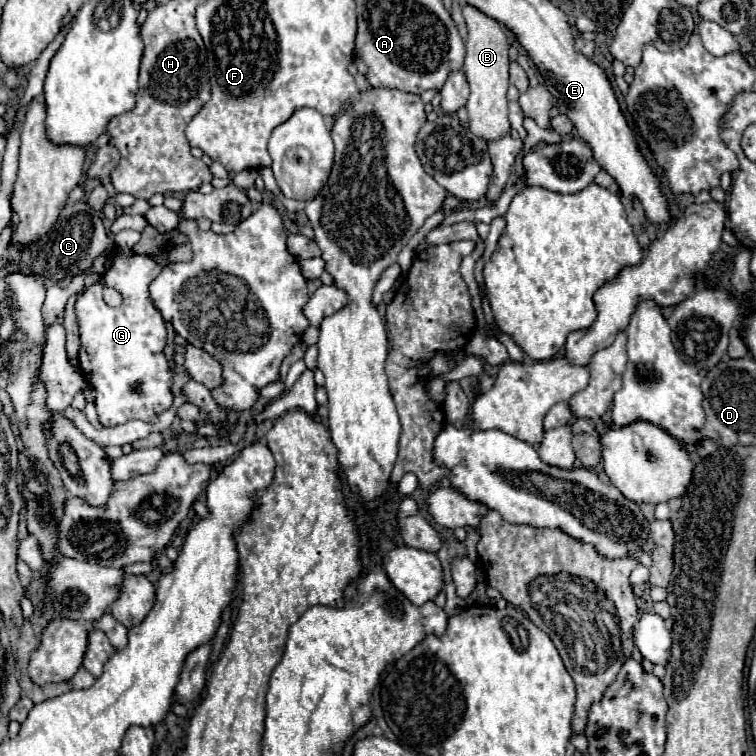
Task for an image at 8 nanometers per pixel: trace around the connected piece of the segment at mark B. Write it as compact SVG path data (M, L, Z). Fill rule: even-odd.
M462 4L462 16L468 26L468 40L466 40L466 58L464 58L464 72L470 84L470 98L466 102L468 108L468 124L470 130L490 142L494 138L506 136L510 122L508 122L508 100L506 90L508 82L508 36L506 26L502 26L496 18L482 14L482 10Z

